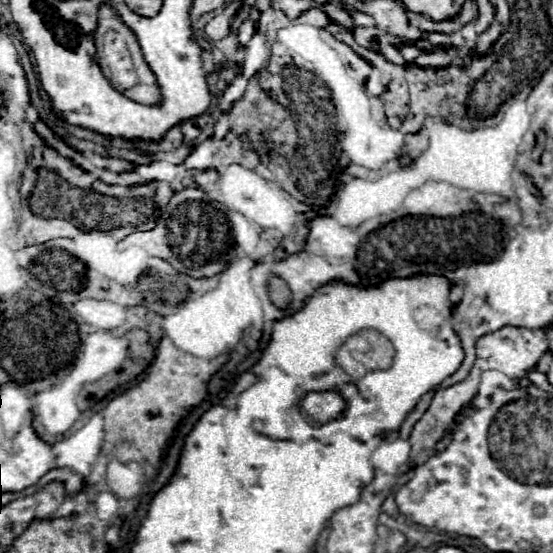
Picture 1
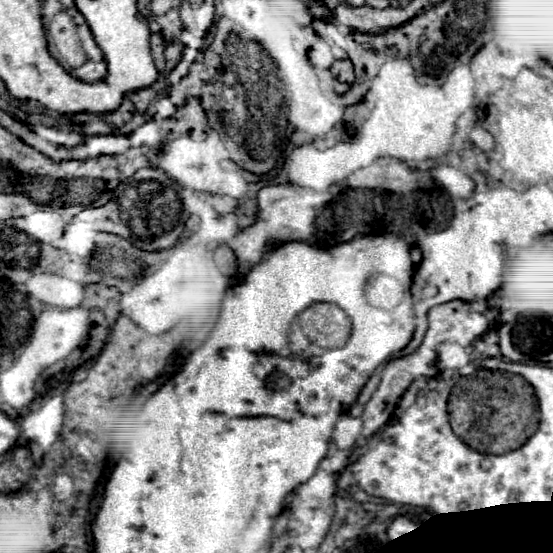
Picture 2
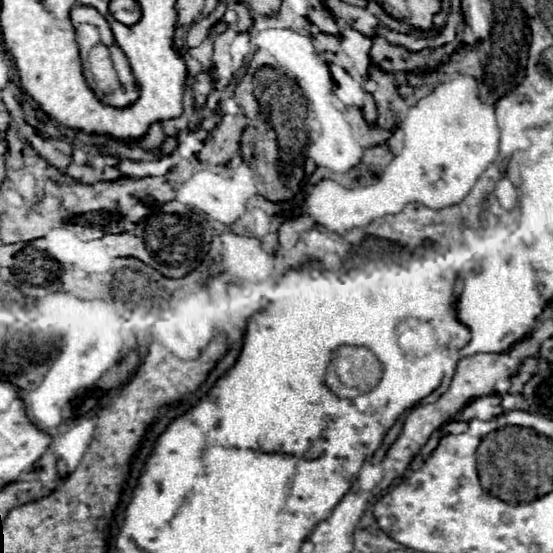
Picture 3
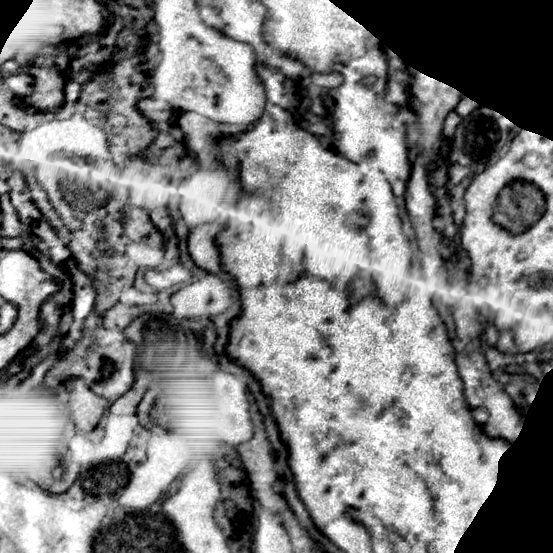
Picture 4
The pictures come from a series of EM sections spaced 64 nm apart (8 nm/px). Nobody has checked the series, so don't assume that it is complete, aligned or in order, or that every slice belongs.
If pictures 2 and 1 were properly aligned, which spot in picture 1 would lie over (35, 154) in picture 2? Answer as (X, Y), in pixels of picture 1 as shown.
(86, 170)

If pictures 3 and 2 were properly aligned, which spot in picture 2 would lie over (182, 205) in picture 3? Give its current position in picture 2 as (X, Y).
(158, 170)

